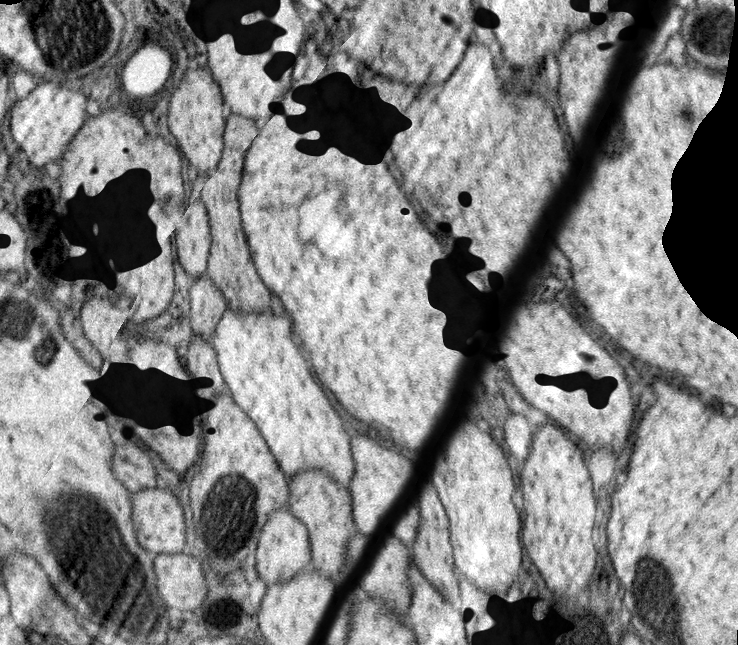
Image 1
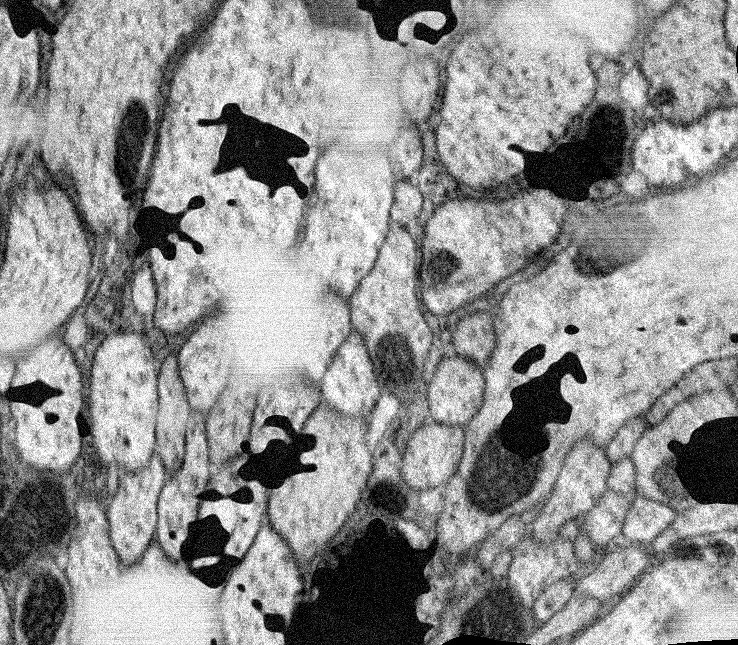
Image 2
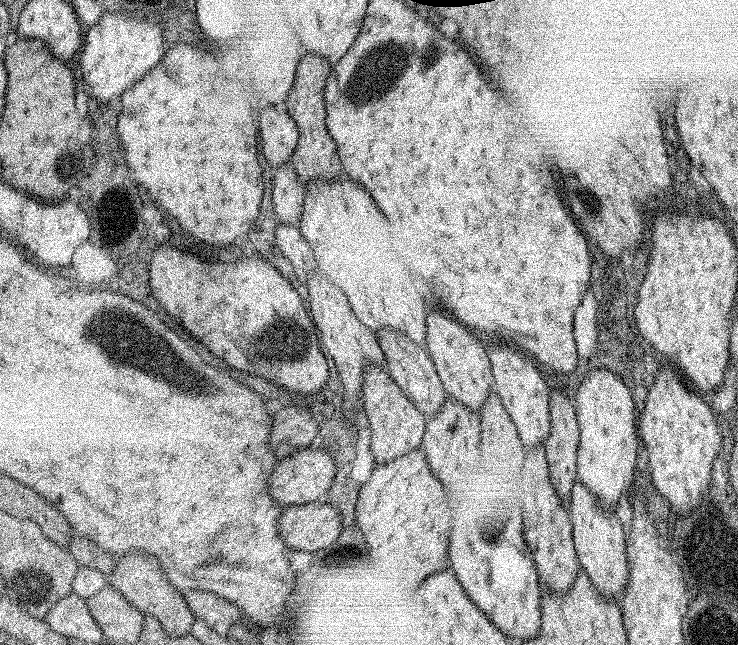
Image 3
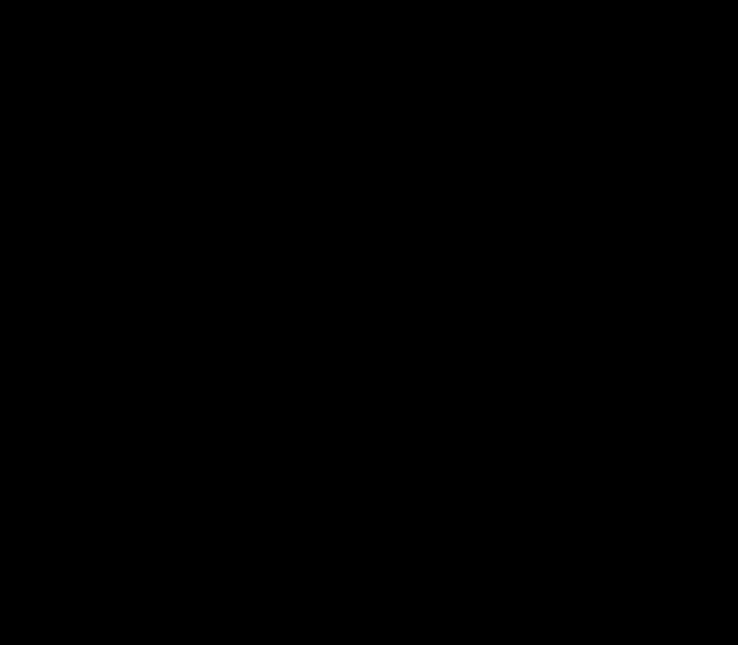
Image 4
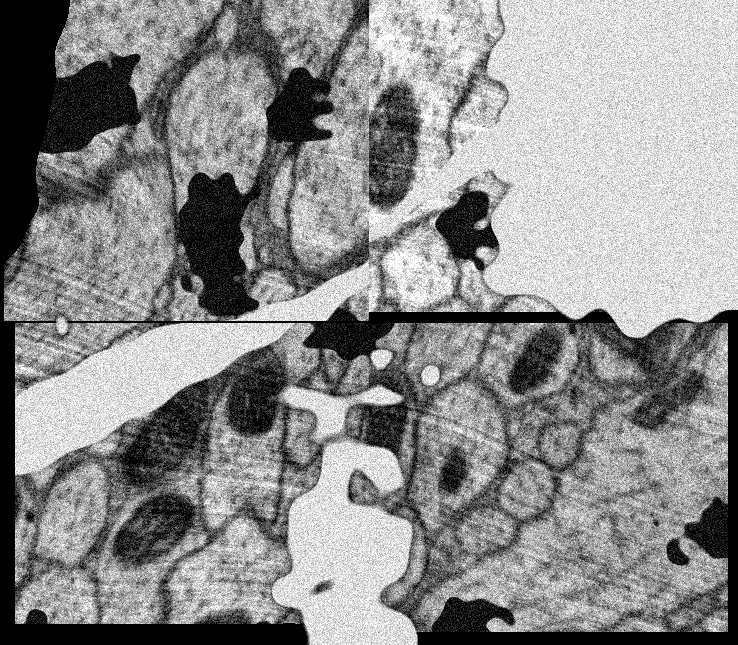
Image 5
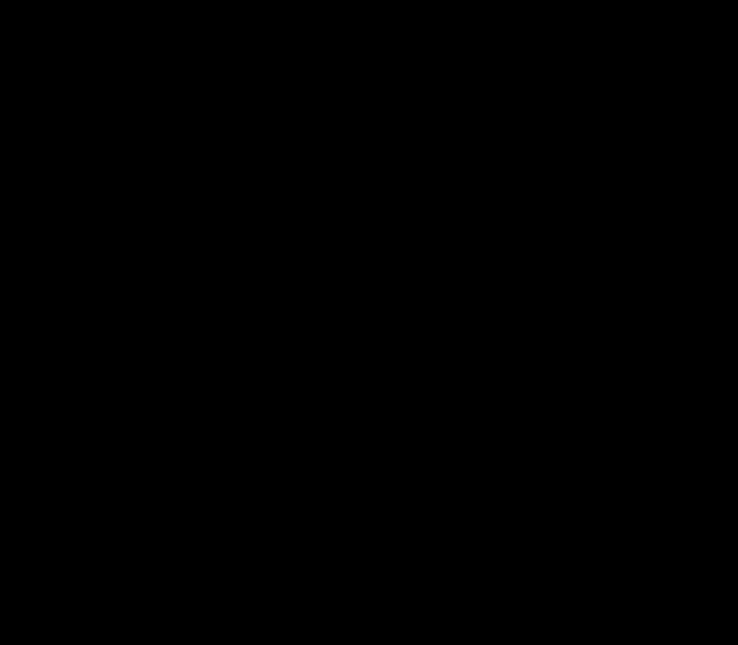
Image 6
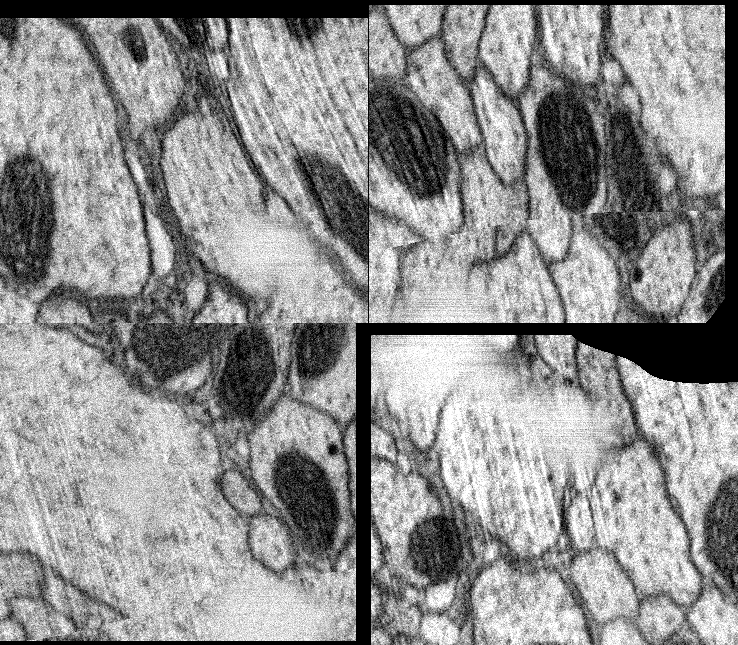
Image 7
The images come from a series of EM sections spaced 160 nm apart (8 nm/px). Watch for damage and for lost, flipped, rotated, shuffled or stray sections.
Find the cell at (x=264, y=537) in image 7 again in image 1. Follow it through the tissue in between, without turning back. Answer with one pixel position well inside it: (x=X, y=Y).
(x=158, y=522)

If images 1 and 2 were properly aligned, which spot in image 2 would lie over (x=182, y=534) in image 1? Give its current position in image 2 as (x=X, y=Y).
(x=452, y=397)

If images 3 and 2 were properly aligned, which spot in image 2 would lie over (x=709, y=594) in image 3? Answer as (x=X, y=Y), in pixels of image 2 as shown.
(x=41, y=528)

